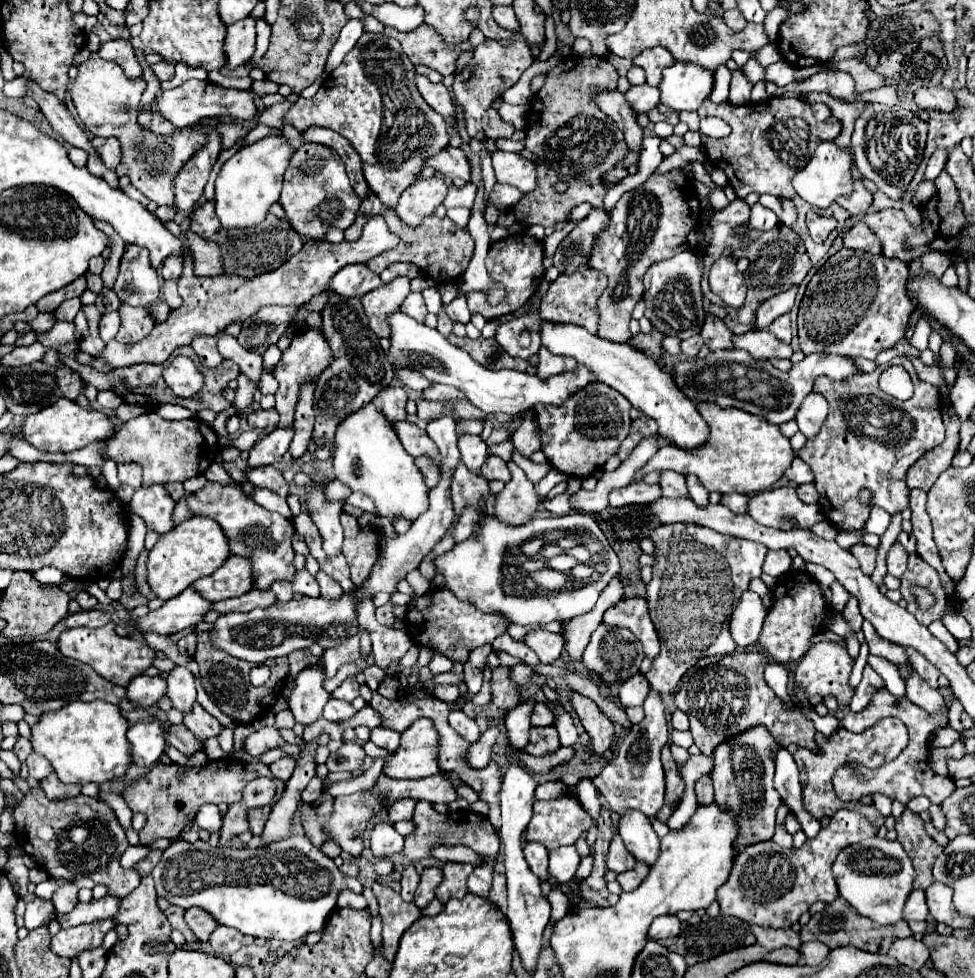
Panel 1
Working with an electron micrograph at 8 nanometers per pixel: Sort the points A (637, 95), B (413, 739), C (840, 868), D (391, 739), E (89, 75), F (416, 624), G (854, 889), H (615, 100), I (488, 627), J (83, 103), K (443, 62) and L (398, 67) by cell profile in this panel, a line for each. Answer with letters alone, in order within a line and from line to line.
A
B
C G
D
E J
F I
H
K
L

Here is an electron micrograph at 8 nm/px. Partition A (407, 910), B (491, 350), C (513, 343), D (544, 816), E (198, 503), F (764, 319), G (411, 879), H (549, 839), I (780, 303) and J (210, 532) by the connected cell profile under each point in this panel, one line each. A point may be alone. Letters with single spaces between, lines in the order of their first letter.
A
B
C
D H
E
F I
G
J

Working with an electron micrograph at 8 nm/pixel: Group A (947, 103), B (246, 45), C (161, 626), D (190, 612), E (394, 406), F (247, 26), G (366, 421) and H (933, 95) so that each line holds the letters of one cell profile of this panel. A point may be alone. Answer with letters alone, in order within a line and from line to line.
A H
B F
C D
E
G

